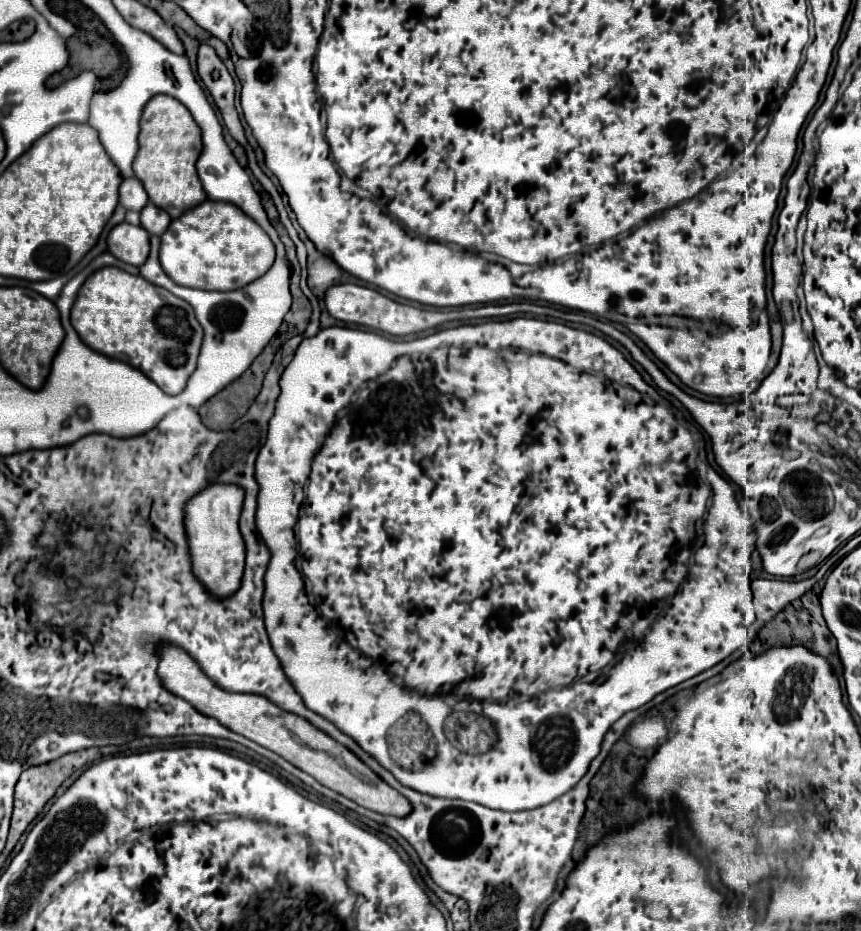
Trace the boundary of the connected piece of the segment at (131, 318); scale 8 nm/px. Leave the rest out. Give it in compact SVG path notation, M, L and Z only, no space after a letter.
M112 266L86 278L72 306L70 322L86 346L138 368L166 394L184 390L202 346L202 326L186 300Z

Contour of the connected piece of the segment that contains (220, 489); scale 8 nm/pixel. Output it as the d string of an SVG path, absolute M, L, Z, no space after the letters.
M214 484L202 490L186 504L186 534L196 578L214 596L226 598L240 588L244 572L244 540L238 532L238 520L244 504L244 490L232 484Z

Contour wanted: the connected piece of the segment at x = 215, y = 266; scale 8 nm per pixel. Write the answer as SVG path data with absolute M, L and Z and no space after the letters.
M204 200L186 210L160 236L160 264L180 286L198 290L238 290L260 278L274 262L274 244L268 234L230 202Z

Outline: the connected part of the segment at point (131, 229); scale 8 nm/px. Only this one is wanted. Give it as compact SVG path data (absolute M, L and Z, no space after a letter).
M128 222L114 226L106 238L106 244L110 254L132 266L142 266L150 252L148 232L144 232L142 226L134 226Z

